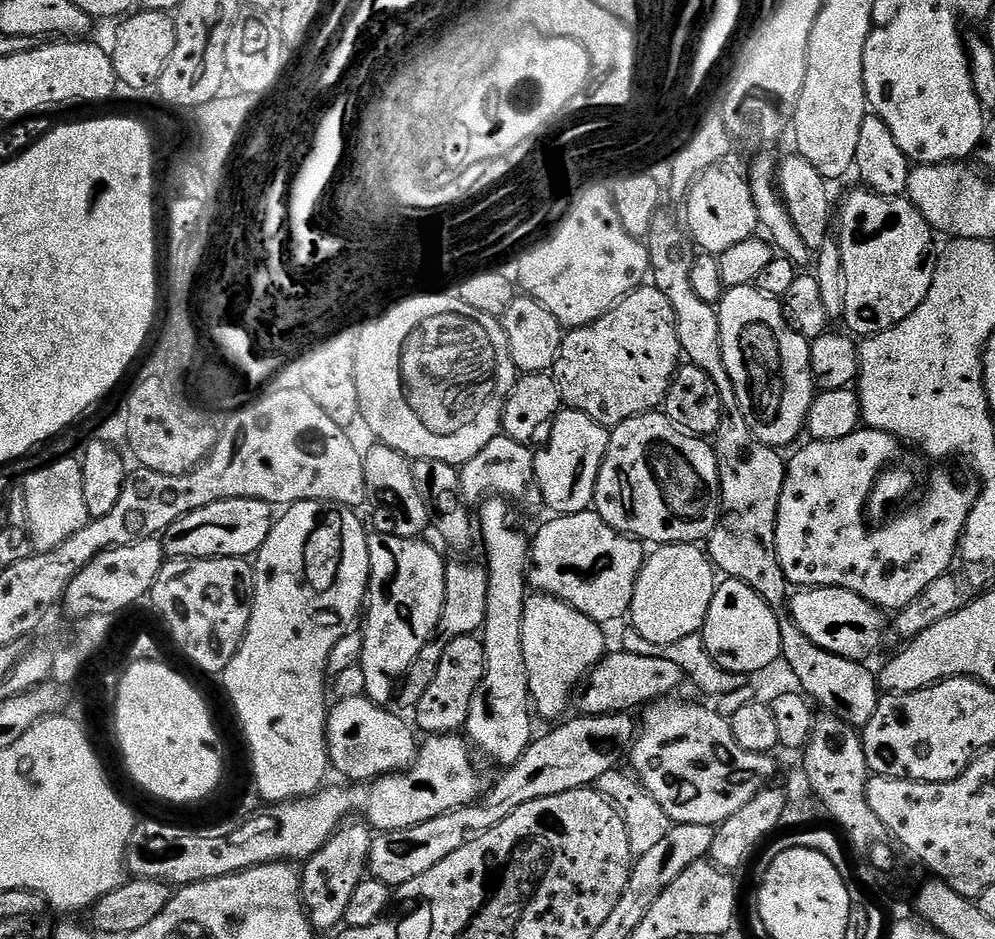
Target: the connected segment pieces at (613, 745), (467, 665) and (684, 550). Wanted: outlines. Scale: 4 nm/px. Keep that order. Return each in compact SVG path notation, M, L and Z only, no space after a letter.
M576 714L573 720L565 719L557 723L553 732L548 732L545 736L537 735L527 750L518 758L516 764L509 764L503 769L504 772L496 780L496 785L487 789L486 795L477 800L475 804L467 804L461 808L450 810L438 818L430 818L418 826L410 826L402 830L393 832L381 832L373 835L370 854L368 855L367 871L383 884L395 890L401 888L406 882L419 878L421 874L426 874L426 870L438 866L442 858L450 858L454 850L462 850L466 842L474 842L474 838L482 838L502 818L510 818L518 806L526 802L534 802L538 798L550 798L554 794L566 794L566 790L578 790L595 785L598 778L607 772L615 772L621 767L620 759L627 757L631 753L632 745L638 735L638 724L632 721L633 717L628 714L617 714L615 716L585 716Z
M479 635L459 636L447 641L442 650L442 662L438 662L438 670L426 690L422 694L422 702L414 709L415 727L421 728L428 736L447 736L461 731L468 723L470 702L484 681L486 670L486 650L483 639Z
M666 544L647 557L634 586L630 609L631 631L642 634L646 642L669 644L700 632L716 593L718 572L707 551L696 544Z

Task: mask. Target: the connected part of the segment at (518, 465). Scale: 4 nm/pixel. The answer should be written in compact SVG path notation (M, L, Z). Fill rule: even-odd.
M503 434L496 436L460 468L460 495L472 506L498 499L511 501L513 505L521 504L524 508L539 509L544 499L536 481L535 461L533 449L529 445L514 442L514 438Z

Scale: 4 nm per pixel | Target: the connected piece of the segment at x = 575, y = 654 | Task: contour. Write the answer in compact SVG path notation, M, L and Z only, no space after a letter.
M532 594L525 599L522 618L522 654L526 658L530 704L539 719L541 716L544 720L556 722L565 715L563 712L567 710L568 704L570 708L574 693L581 687L584 677L606 654L604 632L605 629L601 625L586 618L586 614L571 608L564 600L543 594Z

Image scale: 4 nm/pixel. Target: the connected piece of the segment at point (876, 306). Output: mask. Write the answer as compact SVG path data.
M863 186L857 187L857 189L857 192L850 193L845 198L844 205L841 208L839 205L838 208L838 228L840 224L838 241L841 250L842 270L844 271L844 315L842 320L843 323L848 323L849 329L847 328L847 331L849 333L855 334L860 338L867 338L898 326L898 322L910 318L910 314L914 314L914 310L918 310L922 306L922 302L934 282L937 257L935 255L932 256L932 236L934 236L934 229L924 220L922 214L909 199L904 196L879 196L877 192L870 192Z

